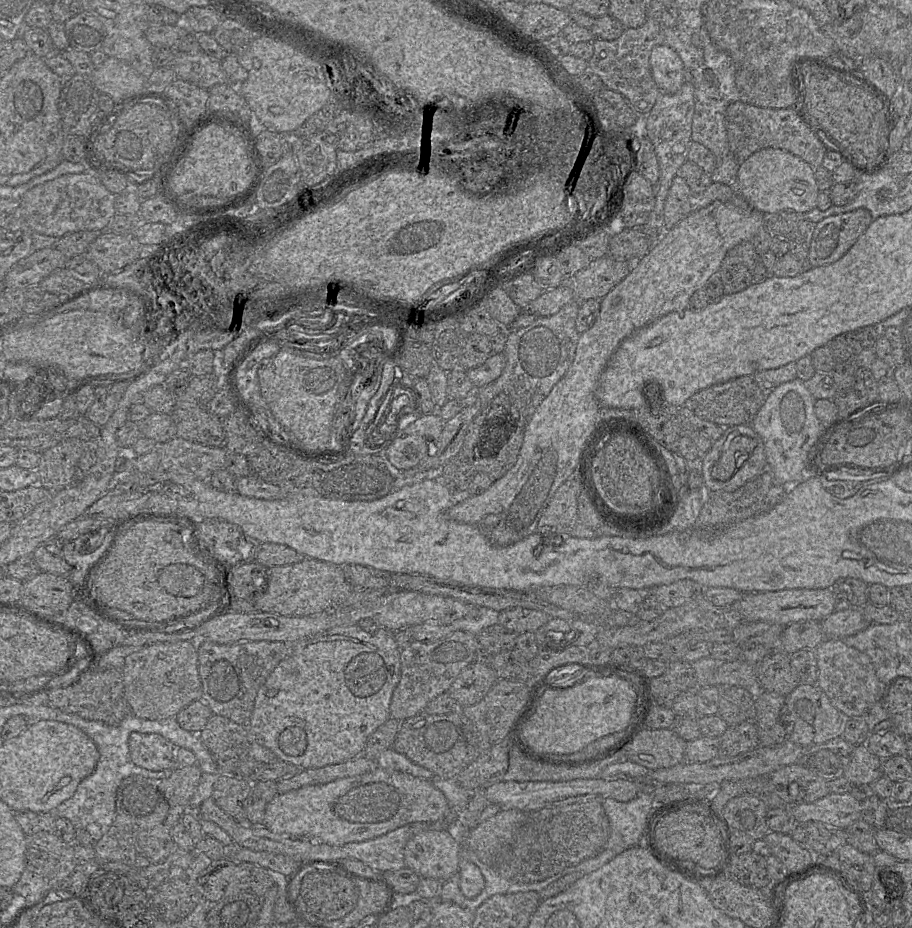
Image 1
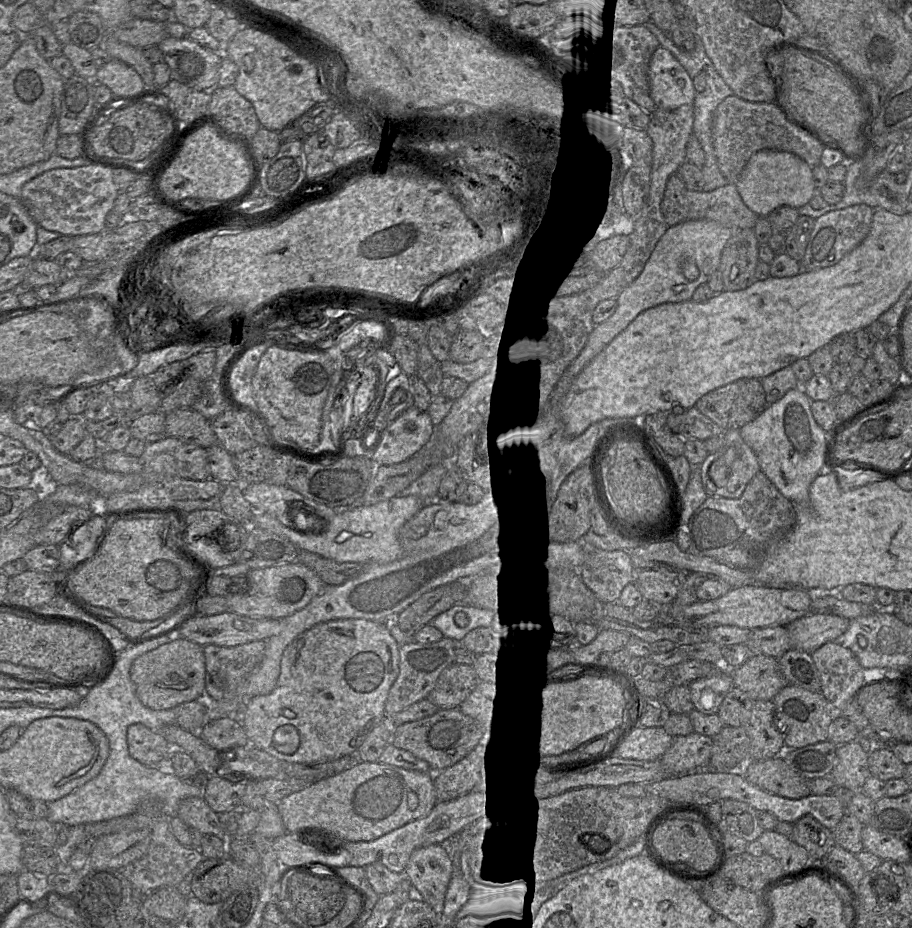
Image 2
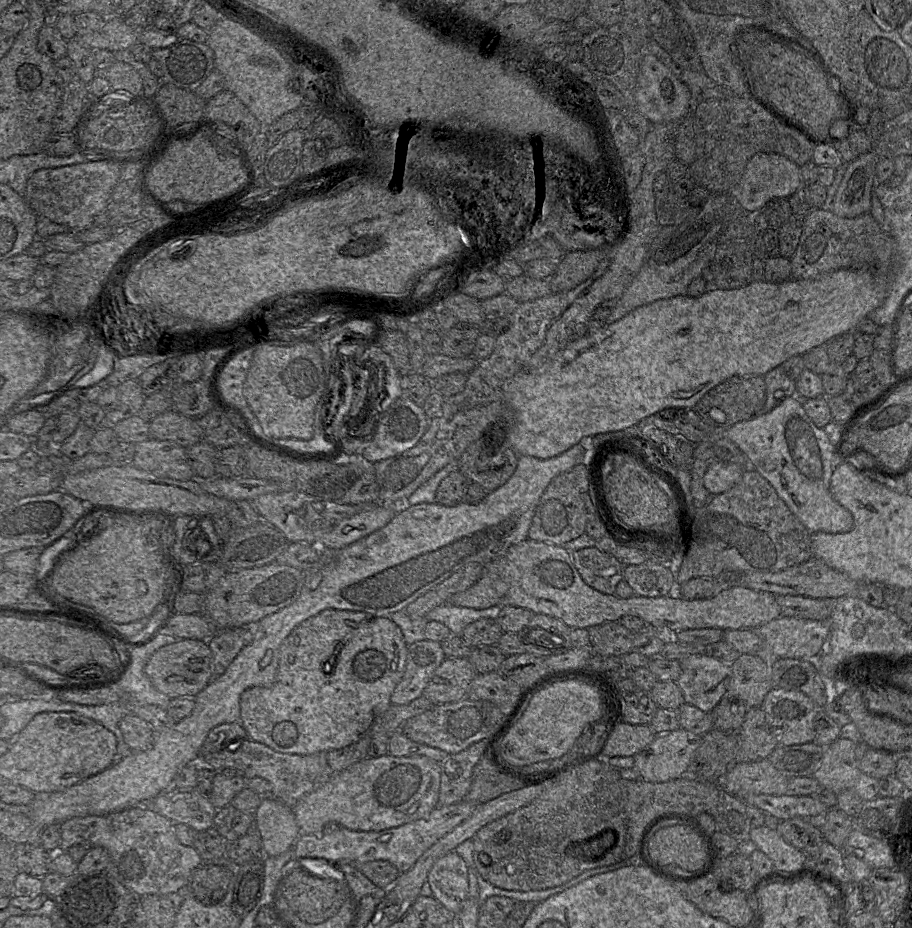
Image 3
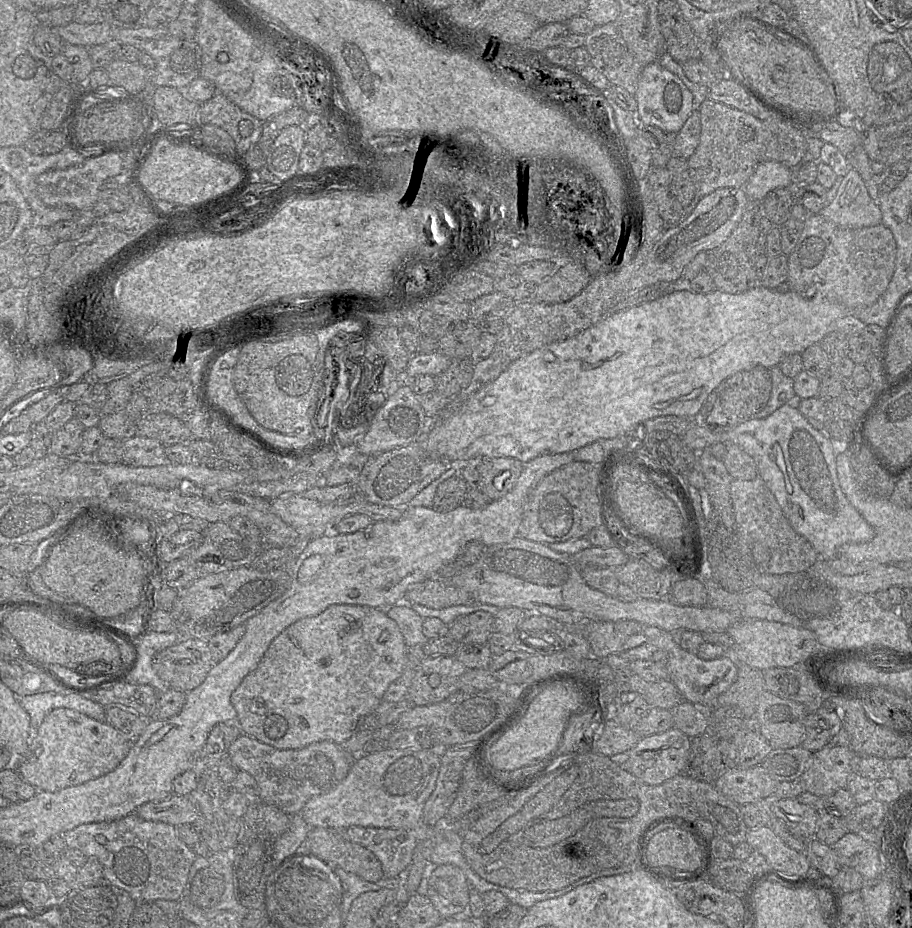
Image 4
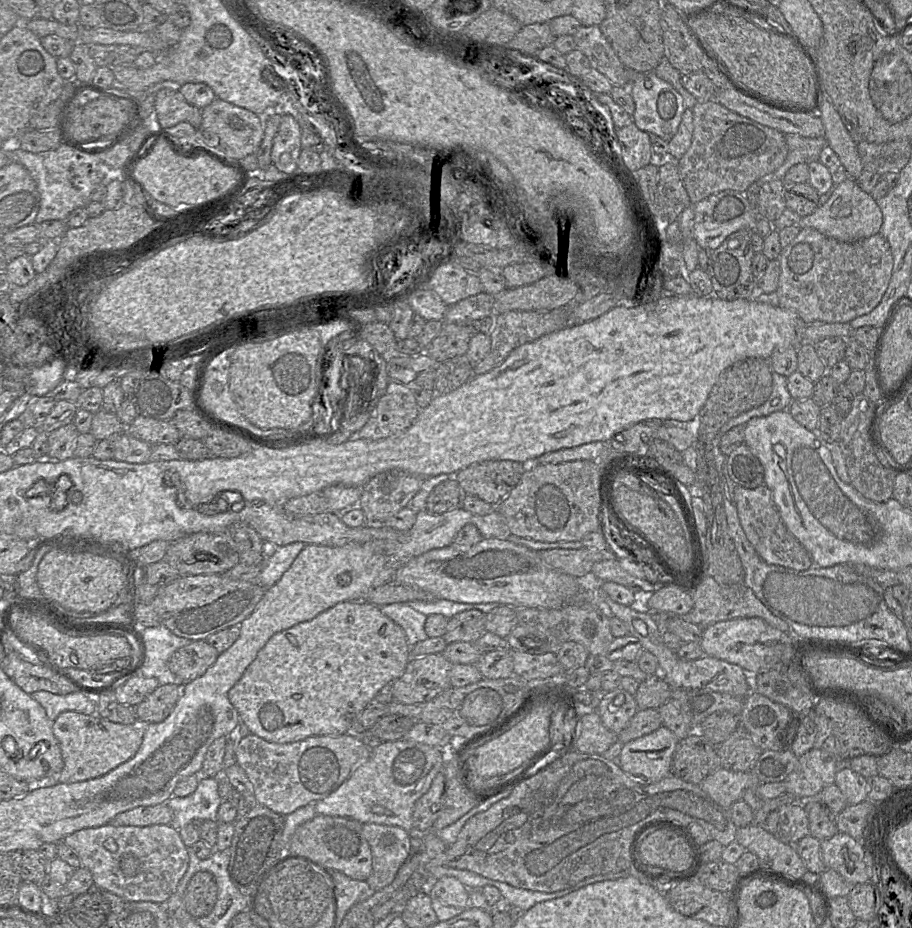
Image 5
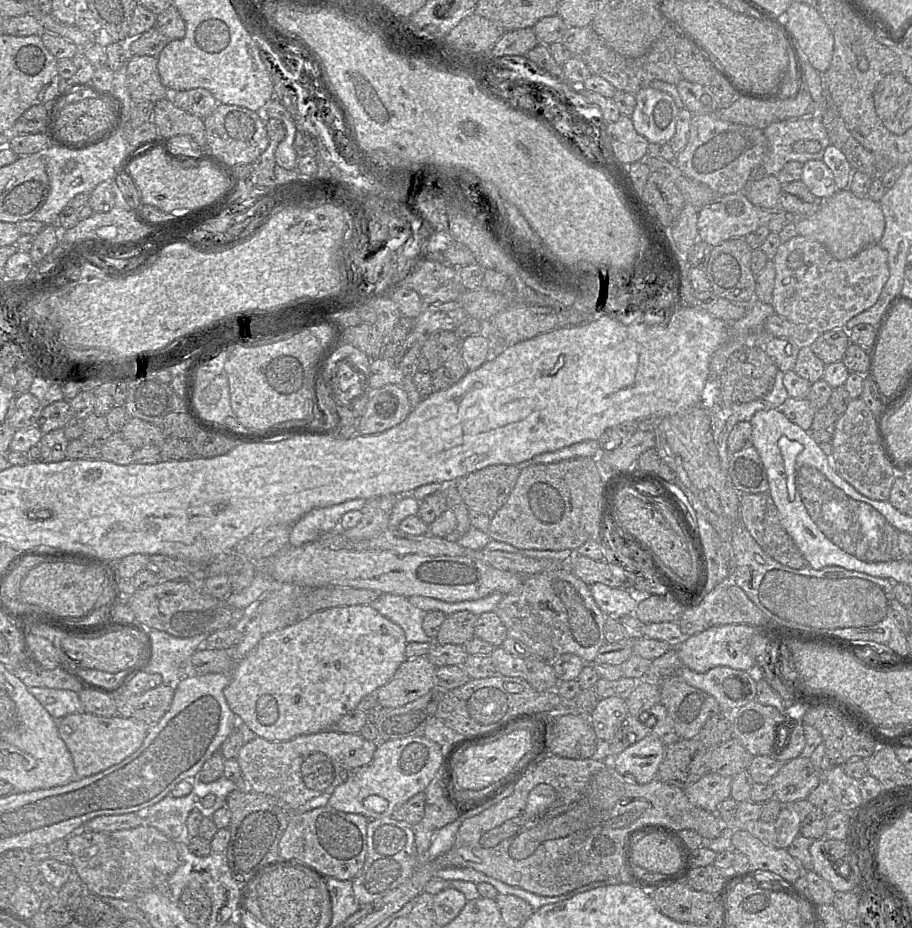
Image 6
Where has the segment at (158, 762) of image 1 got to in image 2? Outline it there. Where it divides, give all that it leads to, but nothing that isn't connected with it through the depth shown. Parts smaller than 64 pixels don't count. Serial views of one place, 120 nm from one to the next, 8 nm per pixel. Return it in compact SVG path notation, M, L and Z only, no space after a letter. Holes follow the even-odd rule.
M141 723L128 727L127 744L130 755L149 767L167 758L173 749L160 732L152 731Z

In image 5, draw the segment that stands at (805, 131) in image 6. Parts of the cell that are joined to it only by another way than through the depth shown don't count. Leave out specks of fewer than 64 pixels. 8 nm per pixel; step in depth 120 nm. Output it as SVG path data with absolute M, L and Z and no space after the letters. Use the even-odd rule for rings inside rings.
M785 134L788 153L783 164L773 172L773 177L783 179L786 172L799 163L818 161L822 149L828 145L824 136L806 138L797 134Z

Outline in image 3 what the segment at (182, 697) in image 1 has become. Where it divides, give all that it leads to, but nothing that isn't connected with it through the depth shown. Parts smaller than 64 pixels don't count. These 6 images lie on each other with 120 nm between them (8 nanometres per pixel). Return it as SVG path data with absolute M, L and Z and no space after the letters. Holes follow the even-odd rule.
M178 639L156 650L147 661L144 673L156 690L171 699L195 697L212 680L212 652L207 641Z

